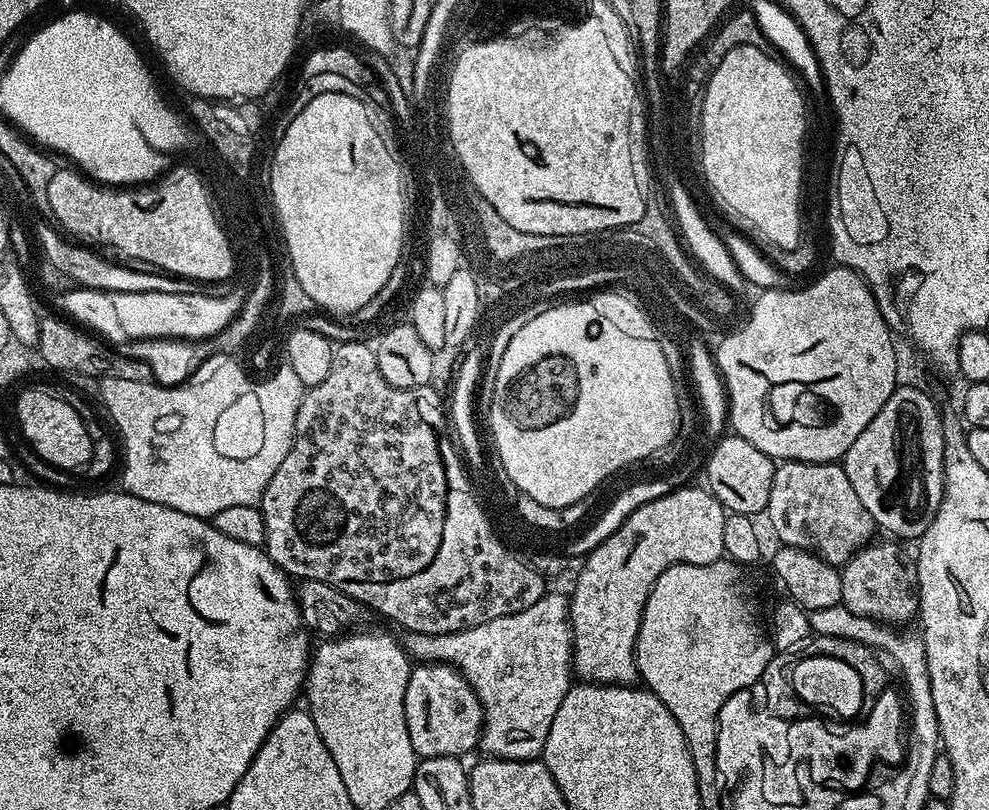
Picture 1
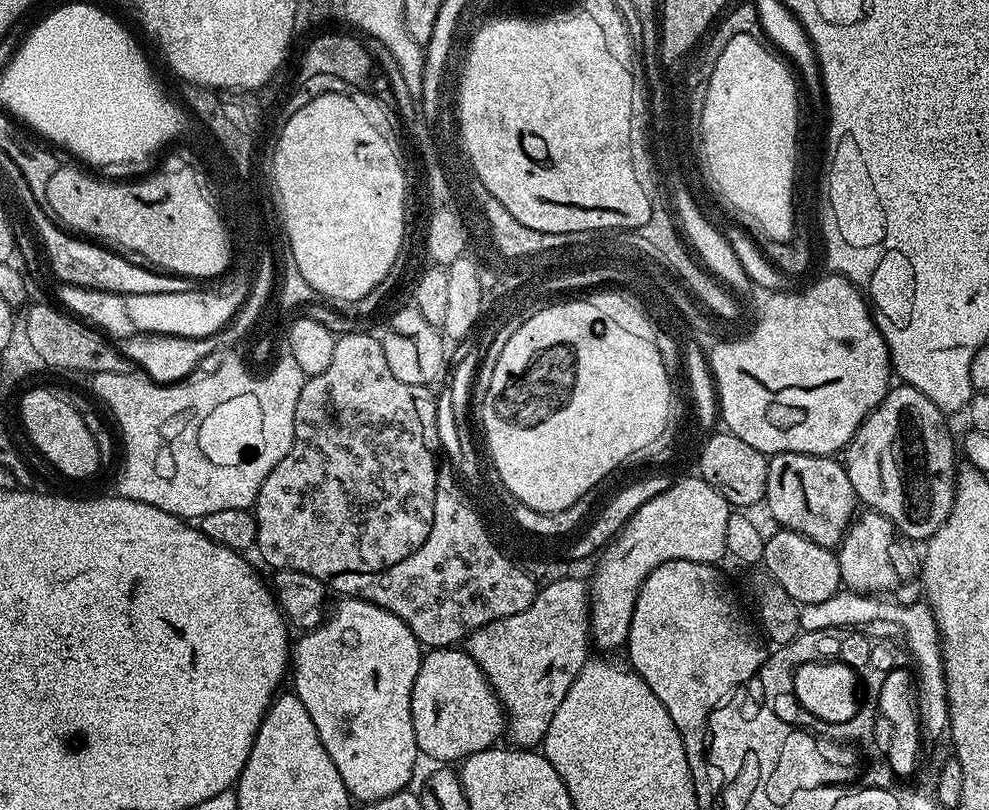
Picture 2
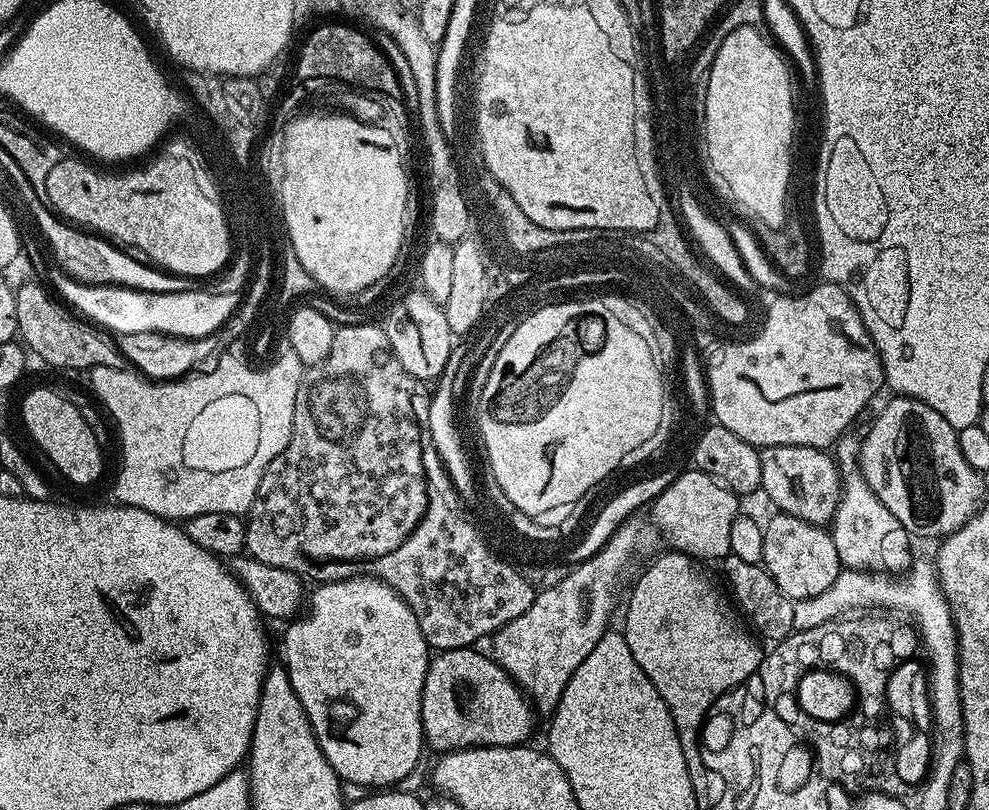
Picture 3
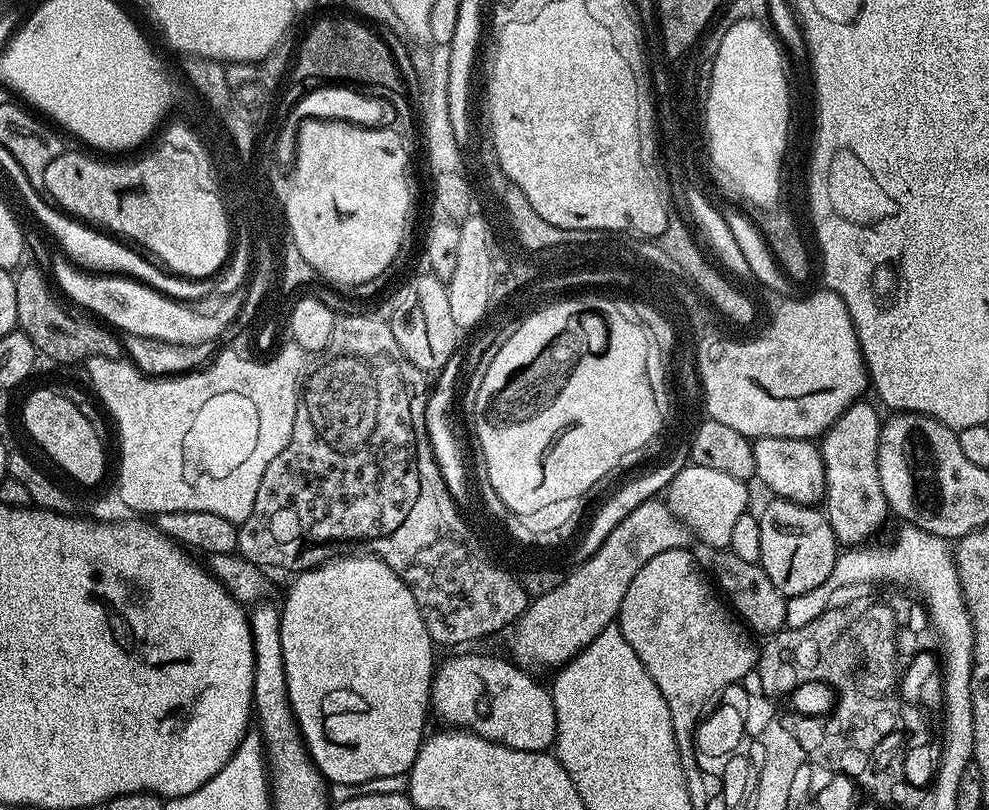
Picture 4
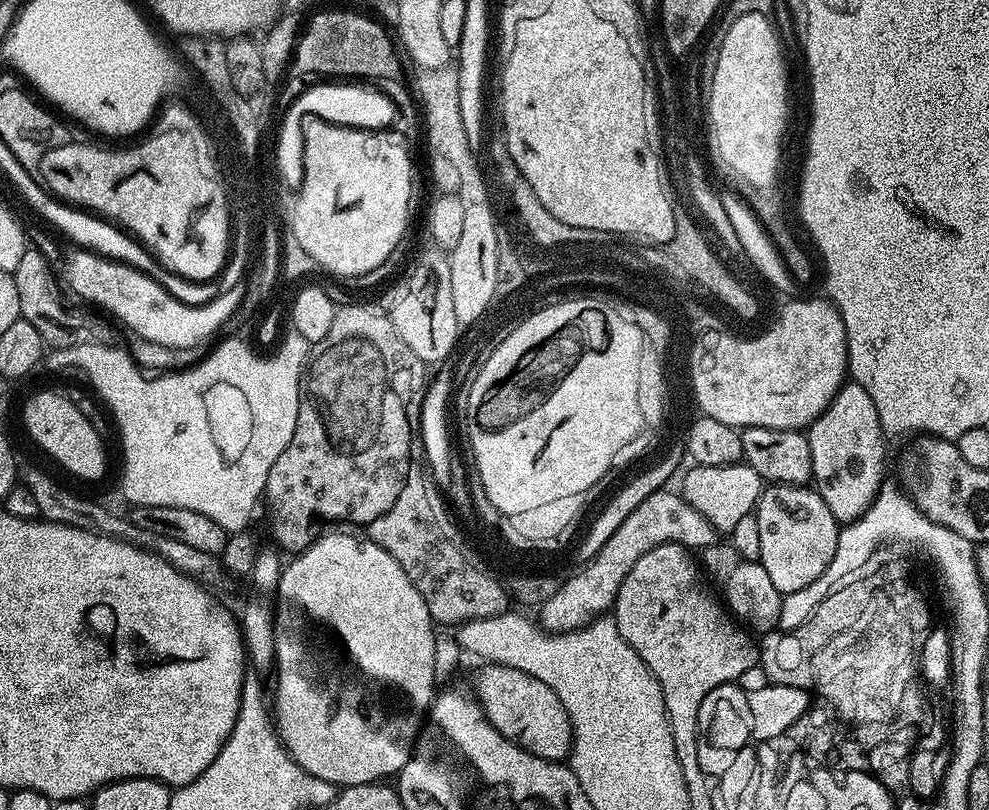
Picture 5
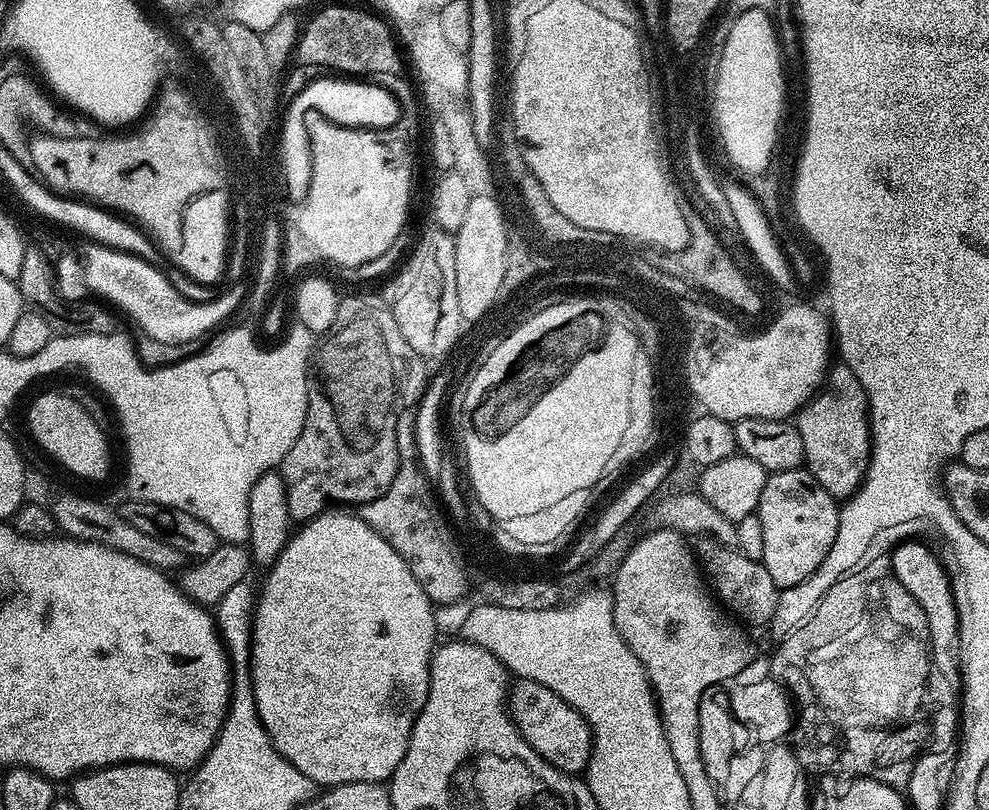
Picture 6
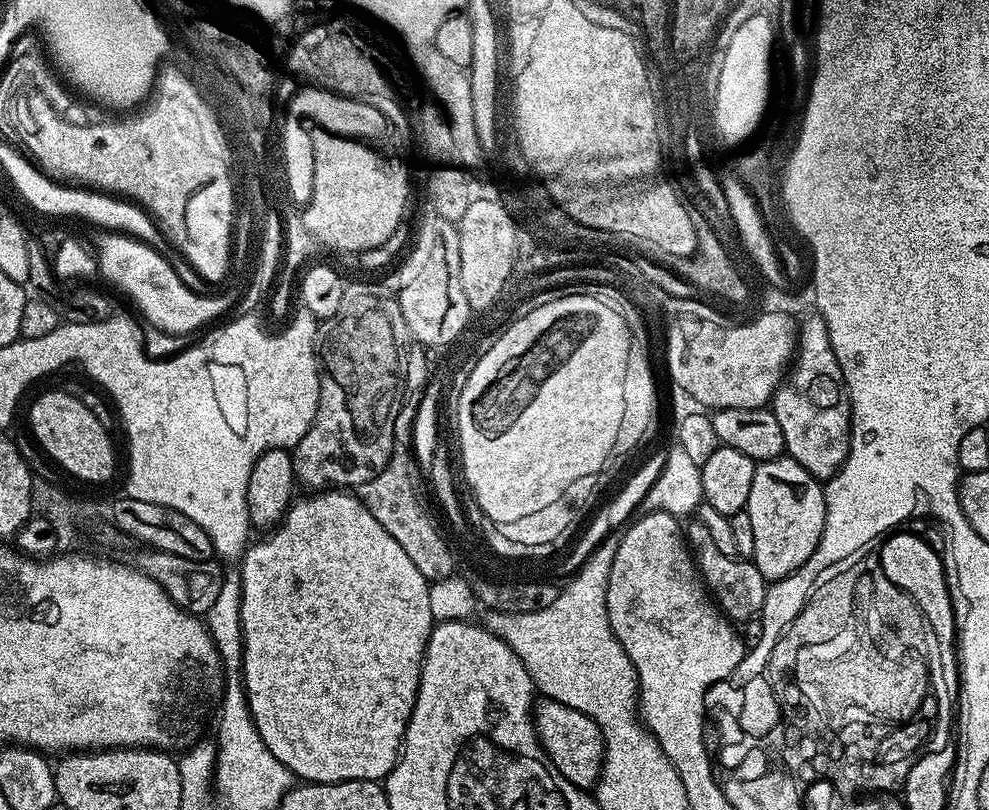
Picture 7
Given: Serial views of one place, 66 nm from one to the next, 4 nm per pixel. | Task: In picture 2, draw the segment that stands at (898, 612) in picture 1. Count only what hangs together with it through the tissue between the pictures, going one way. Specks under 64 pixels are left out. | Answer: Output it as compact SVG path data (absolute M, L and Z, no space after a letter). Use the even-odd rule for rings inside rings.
M864 510L853 519L848 533L838 545L838 555L840 558L840 582L847 591L863 594L885 594L893 592L896 596L908 596L912 592L912 587L917 587L918 577L922 568L918 563L918 552L914 549L913 541L903 537L897 532L890 521L882 514L871 510Z

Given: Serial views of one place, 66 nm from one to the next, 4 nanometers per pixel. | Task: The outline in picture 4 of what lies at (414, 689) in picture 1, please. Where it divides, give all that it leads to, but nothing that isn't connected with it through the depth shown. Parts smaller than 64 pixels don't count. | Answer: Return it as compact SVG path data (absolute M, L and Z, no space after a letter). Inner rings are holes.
M472 650L461 651L461 656L452 656L435 669L431 711L448 723L445 725L471 730L495 744L527 752L548 752L556 742L556 711L551 691L500 656L468 651Z

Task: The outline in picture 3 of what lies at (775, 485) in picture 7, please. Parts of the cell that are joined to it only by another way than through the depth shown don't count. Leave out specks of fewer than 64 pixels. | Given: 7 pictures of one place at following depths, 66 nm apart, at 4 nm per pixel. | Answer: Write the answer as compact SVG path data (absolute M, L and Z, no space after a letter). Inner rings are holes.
M777 511L763 525L764 559L762 564L773 576L778 589L793 602L814 598L830 586L838 578L842 565L838 558L838 550L832 541L831 531L827 527L811 524L789 512Z

